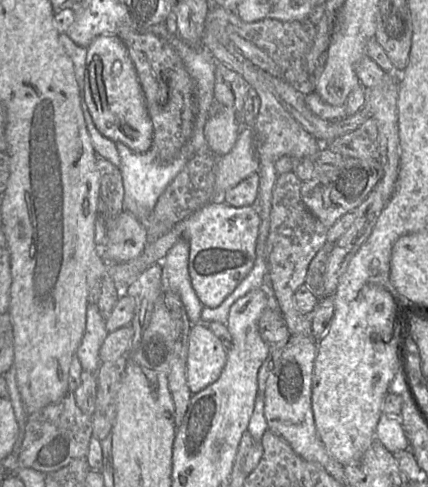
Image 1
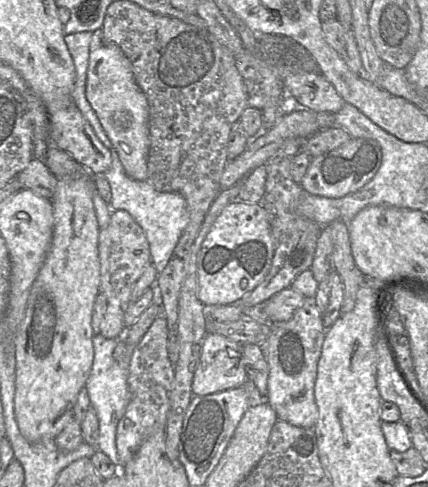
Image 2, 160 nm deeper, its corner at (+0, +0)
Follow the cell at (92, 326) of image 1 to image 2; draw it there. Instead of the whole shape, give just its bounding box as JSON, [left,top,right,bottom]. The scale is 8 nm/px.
[85,333,129,469]

